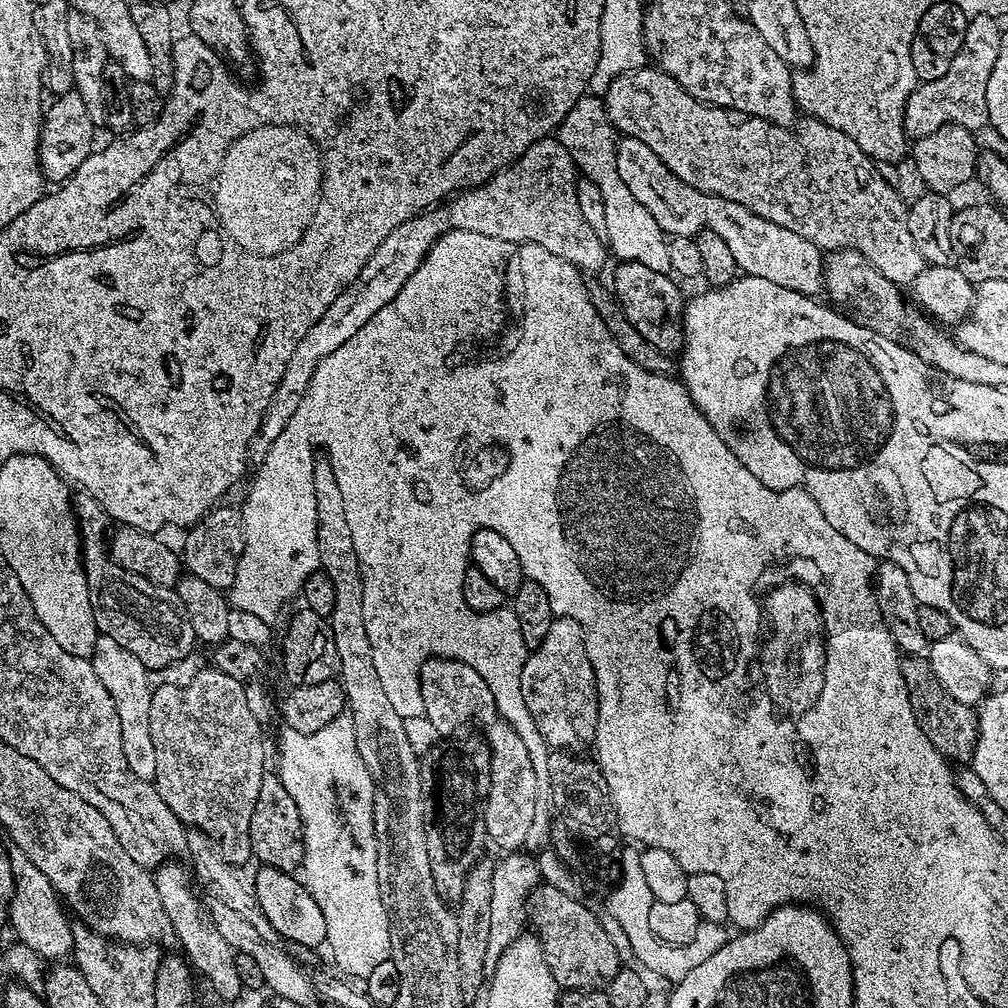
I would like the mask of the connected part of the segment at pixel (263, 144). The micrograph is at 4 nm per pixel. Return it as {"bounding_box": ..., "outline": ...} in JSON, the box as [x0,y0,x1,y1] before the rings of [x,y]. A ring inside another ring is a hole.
{"bounding_box":[218,124,324,254],"outline":[[[290,124],[258,130],[240,140],[232,148],[227,181],[218,190],[218,206],[222,220],[230,232],[220,232],[227,240],[240,240],[244,246],[260,252],[282,254],[302,238],[310,226],[320,201],[320,184],[324,180],[324,165],[316,141]]]}

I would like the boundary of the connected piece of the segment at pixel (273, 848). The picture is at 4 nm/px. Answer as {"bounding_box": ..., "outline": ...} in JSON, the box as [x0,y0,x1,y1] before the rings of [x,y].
{"bounding_box":[248,771,303,873],"outline":[[[265,771],[262,786],[258,786],[258,798],[254,802],[254,810],[250,814],[248,837],[252,855],[261,865],[276,867],[278,870],[288,873],[295,873],[303,865],[302,814],[298,814],[298,806],[294,803],[294,798],[290,798],[286,786],[282,786],[279,775],[275,771]]]}

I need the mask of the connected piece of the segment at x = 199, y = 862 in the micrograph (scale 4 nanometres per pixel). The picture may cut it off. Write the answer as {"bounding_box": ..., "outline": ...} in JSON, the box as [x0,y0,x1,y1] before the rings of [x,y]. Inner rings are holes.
{"bounding_box":[185,828,286,948],"outline":[[[190,828],[186,830],[186,834],[187,846],[185,851],[187,855],[190,854],[192,860],[190,868],[195,881],[201,884],[199,884],[199,887],[202,890],[204,888],[210,894],[209,897],[212,900],[223,902],[226,906],[230,907],[230,910],[237,911],[250,926],[258,930],[258,934],[261,935],[266,942],[269,942],[270,946],[284,948],[286,944],[285,939],[272,927],[272,923],[268,921],[264,910],[262,910],[262,906],[260,906],[260,902],[258,902],[255,894],[254,874],[251,872],[251,869],[245,865],[230,863],[221,855],[213,840],[209,838],[206,833]]]}

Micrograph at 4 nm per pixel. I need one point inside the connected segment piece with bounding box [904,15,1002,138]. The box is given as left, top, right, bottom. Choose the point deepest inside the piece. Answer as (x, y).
(959, 97)

